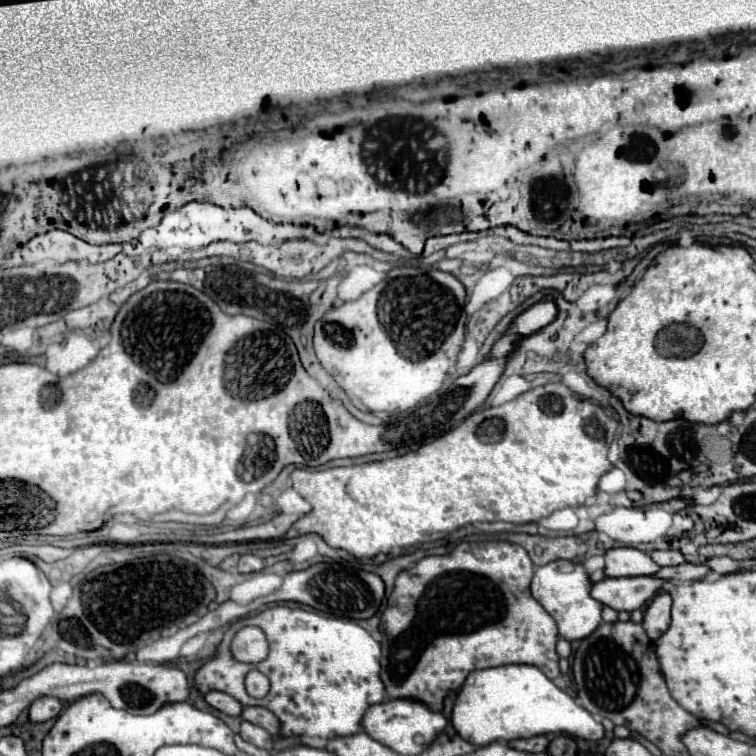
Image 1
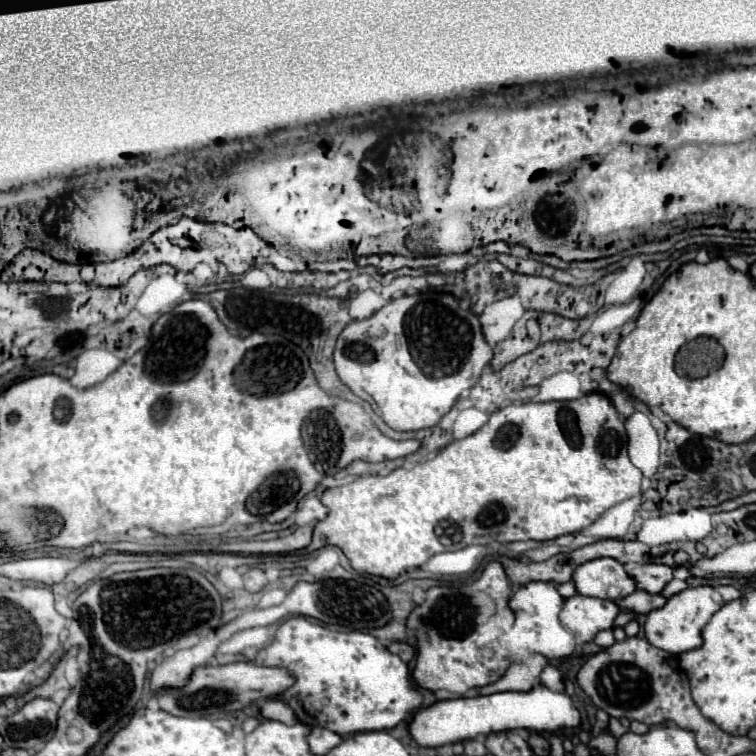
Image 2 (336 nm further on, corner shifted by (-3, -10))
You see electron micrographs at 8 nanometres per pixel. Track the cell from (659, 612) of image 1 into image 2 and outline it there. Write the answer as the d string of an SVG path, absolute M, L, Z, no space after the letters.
M720 585L716 588L712 586L696 586L682 590L680 594L672 596L666 600L666 604L658 610L652 610L646 616L646 624L644 624L644 634L646 640L650 640L650 644L654 644L656 648L662 648L664 652L670 654L682 654L688 650L696 650L702 646L702 630L708 624L708 620L730 600L740 598L742 592L734 586Z

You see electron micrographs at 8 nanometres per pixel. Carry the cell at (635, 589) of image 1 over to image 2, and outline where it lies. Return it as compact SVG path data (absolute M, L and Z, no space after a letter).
M576 594L572 598L566 598L566 604L560 612L560 620L568 632L574 632L578 644L586 644L592 642L600 630L612 628L612 622L618 612L620 608L612 600Z

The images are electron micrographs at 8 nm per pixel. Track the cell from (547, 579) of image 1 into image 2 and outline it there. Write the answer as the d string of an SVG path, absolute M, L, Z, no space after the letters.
M528 582L520 586L510 598L510 608L516 616L514 626L510 632L502 634L500 644L504 648L522 648L528 652L536 652L546 656L548 660L570 656L574 652L576 638L568 630L564 630L564 626L558 620L562 604L564 604L564 598L558 594L556 586L550 582Z

